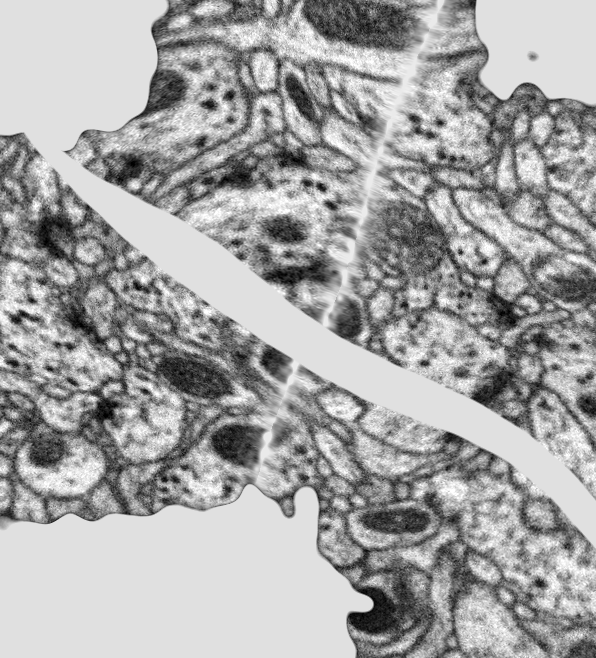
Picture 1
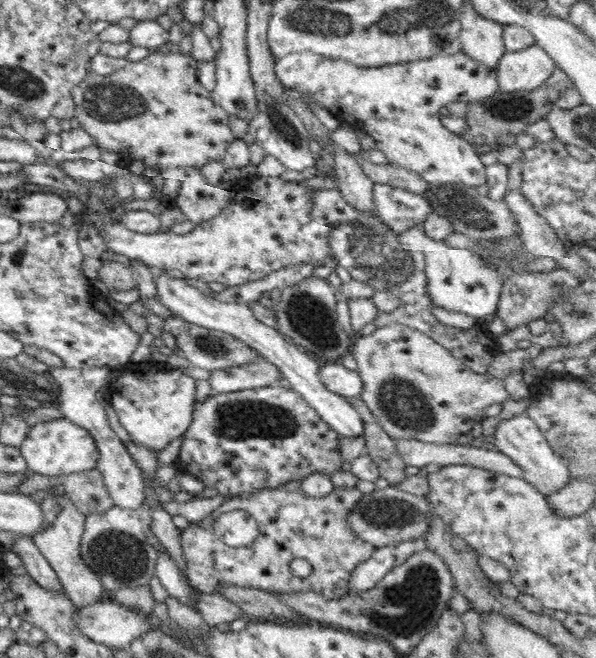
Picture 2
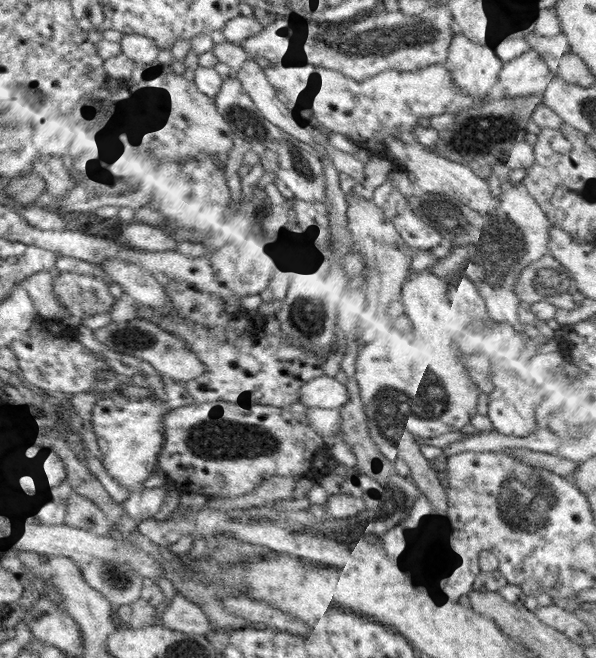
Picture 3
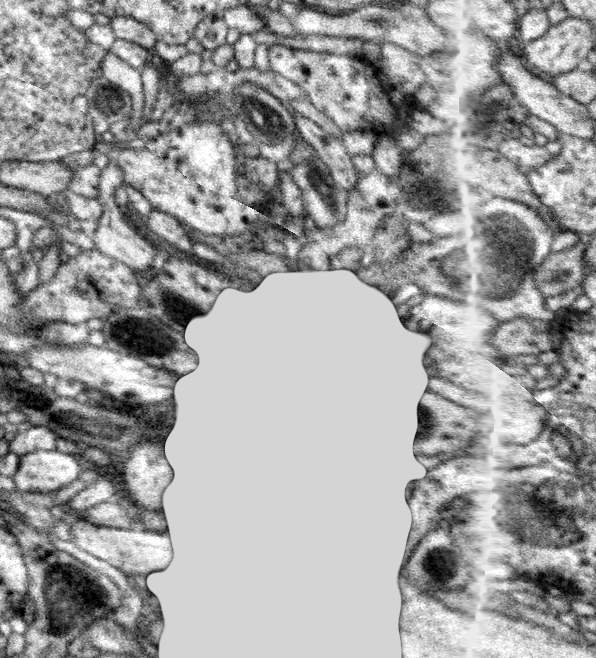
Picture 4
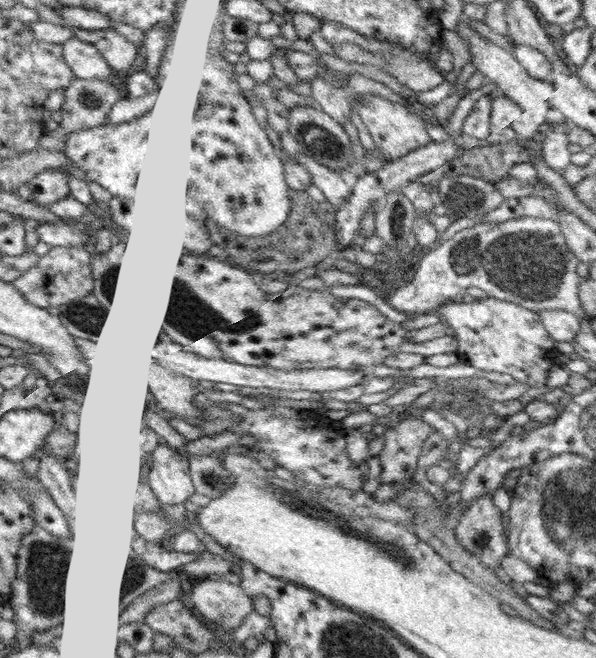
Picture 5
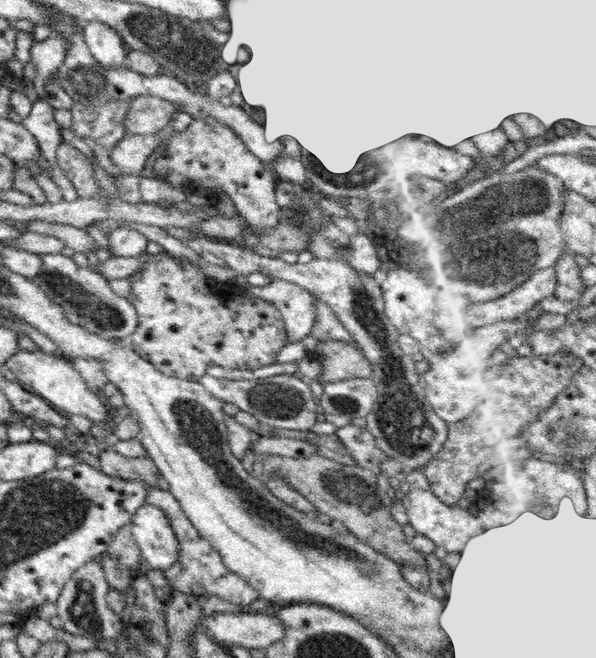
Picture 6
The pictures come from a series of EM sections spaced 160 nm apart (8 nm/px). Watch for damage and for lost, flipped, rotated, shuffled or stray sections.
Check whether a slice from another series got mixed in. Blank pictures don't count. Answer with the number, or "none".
none

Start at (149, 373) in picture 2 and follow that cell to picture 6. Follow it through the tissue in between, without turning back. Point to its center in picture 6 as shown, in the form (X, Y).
(155, 539)

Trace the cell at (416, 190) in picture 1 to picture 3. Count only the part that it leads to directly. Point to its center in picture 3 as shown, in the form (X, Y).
(418, 234)

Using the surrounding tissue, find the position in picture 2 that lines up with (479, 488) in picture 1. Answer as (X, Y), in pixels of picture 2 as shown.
(484, 489)

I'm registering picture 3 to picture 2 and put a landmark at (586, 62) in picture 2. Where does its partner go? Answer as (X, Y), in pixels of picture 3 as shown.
(590, 45)

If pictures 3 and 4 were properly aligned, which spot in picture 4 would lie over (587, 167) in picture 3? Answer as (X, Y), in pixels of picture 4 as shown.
(584, 172)

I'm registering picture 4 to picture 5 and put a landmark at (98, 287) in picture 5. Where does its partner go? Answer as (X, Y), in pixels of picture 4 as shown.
(144, 298)

